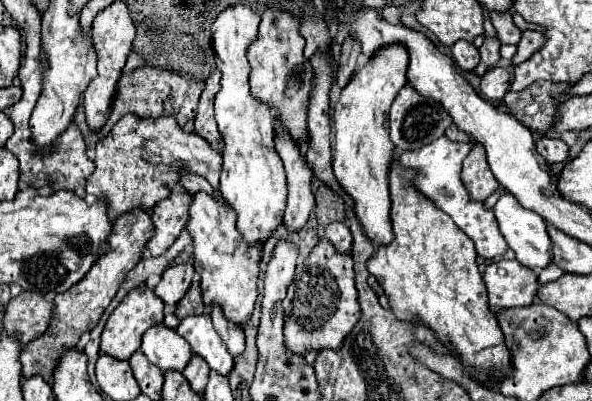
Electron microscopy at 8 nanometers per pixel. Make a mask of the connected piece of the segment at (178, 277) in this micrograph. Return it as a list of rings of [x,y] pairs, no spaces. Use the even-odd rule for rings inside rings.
[[[181,263],[181,265],[171,265],[165,273],[159,285],[155,287],[155,293],[169,305],[175,305],[183,295],[187,293],[193,277],[193,265],[191,263]]]

